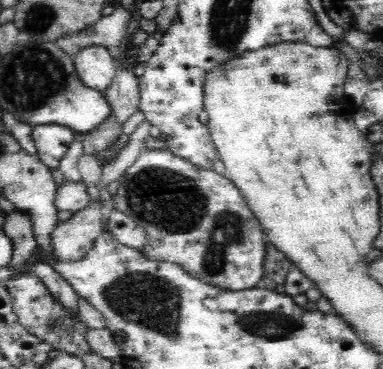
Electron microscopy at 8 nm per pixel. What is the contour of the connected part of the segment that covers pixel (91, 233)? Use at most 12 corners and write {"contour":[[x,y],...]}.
{"contour":[[99,199],[56,223],[52,256],[80,261],[104,232]]}

